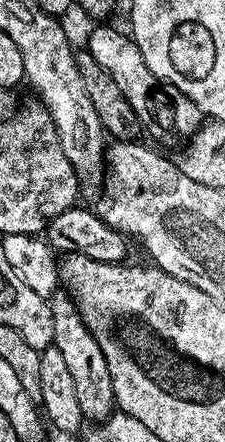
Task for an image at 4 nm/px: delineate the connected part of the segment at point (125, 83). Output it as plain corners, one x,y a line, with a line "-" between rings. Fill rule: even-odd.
108,23
97,25
100,26
88,37
87,52
92,53
94,59
98,59
98,63
102,63
102,67
106,67
106,71
110,71
110,75
114,75
114,80
118,82
118,87
122,91
122,95
126,95
130,107
136,112
139,124
141,126
149,125
150,128
157,129
158,132
165,133
168,137
191,139
205,120
206,116
203,110
199,109
178,87
172,86
170,82
163,81
158,75
154,75
153,71
150,71
149,67
143,61
142,52
140,52
127,32
119,33
118,30
111,29

